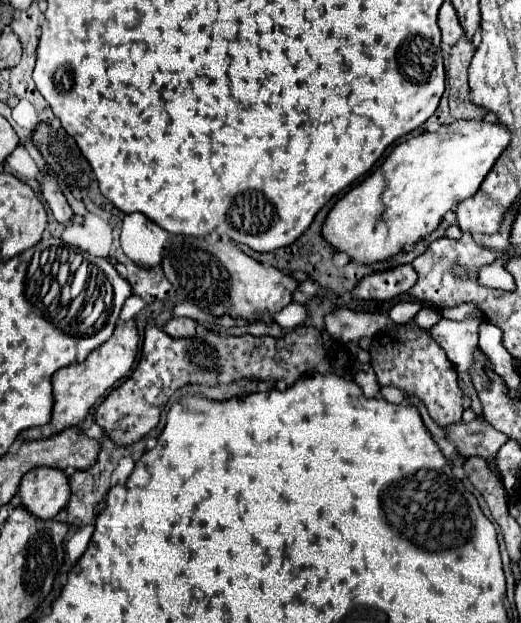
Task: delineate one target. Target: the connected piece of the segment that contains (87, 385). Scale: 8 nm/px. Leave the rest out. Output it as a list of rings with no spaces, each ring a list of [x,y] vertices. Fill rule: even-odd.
[[[130,319],[130,321],[118,321],[116,323],[116,329],[112,333],[112,337],[102,343],[98,349],[94,349],[86,361],[82,363],[72,363],[68,367],[62,367],[54,373],[52,377],[52,385],[54,385],[54,413],[52,413],[52,421],[44,427],[32,427],[28,431],[24,431],[20,435],[20,441],[24,439],[30,439],[30,437],[52,437],[68,427],[76,427],[80,425],[90,407],[96,403],[96,399],[100,399],[102,395],[106,395],[120,379],[124,379],[134,361],[136,361],[136,353],[138,353],[138,341],[140,341],[140,335],[138,335],[138,329],[136,329],[136,323]]]

